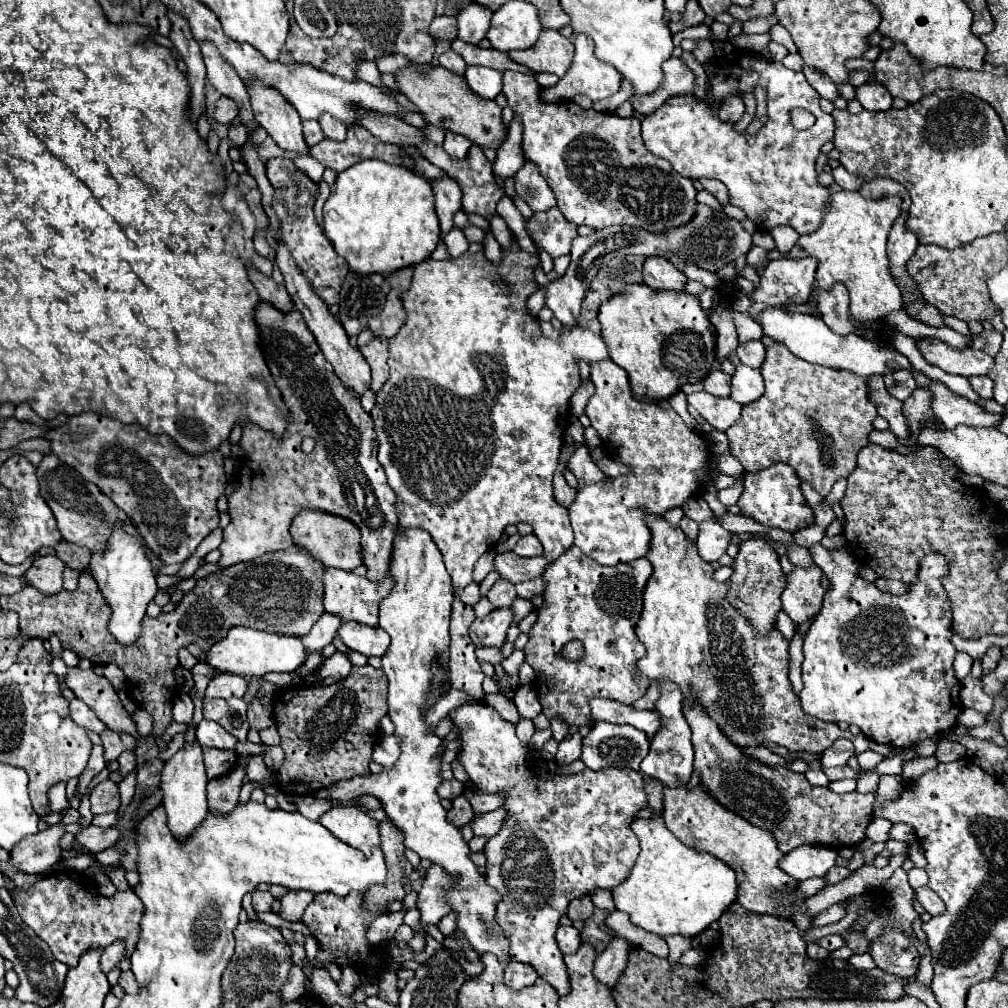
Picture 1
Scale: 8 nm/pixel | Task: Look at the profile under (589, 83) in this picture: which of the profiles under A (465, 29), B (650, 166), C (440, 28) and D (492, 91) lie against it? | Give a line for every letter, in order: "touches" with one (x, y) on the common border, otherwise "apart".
A: apart
B: touches (551, 102)
C: apart
D: apart

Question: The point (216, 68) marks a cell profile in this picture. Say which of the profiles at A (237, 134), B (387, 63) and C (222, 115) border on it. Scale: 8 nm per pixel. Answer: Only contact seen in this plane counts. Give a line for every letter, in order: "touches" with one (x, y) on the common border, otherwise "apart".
A: touches (246, 127)
B: apart
C: touches (234, 102)

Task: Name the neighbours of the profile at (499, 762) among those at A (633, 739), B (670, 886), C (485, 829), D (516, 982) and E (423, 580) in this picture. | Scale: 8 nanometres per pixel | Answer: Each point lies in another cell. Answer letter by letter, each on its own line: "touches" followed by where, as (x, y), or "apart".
A: touches (612, 767)
B: touches (636, 857)
C: touches (502, 823)
D: touches (526, 963)
E: touches (495, 912)

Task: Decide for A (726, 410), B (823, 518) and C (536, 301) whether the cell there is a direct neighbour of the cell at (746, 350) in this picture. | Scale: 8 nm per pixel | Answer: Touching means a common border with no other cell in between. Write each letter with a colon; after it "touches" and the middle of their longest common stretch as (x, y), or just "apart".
A: apart
B: touches (764, 359)
C: apart

